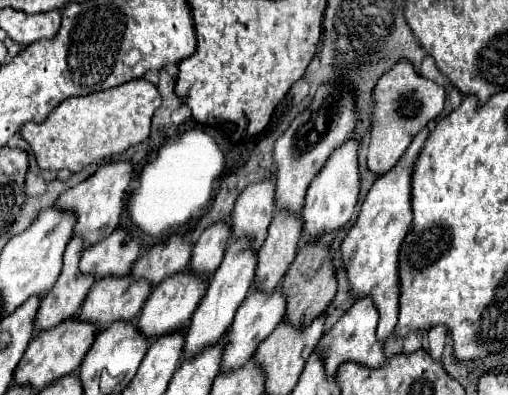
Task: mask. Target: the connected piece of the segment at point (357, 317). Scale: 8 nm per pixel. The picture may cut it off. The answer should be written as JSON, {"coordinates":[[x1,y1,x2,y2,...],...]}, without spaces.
{"coordinates":[[369,298,357,300,345,312,345,316,327,334,323,334,323,338,319,340,319,344,315,348,315,352,323,360,325,374,333,376,337,372,337,368,345,362,355,362,355,364,361,364,367,368,381,368,385,364,385,356,383,356,383,344,375,338,375,328,377,328,377,310,373,306,373,302]]}

